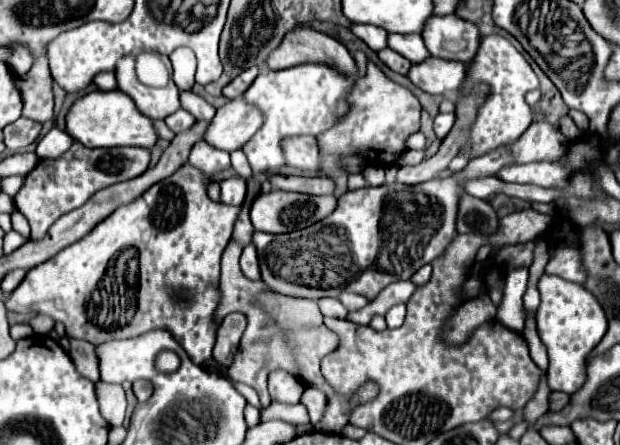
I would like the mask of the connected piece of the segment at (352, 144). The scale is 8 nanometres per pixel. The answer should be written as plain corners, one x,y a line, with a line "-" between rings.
374,63
364,77
354,81
352,93
348,93
348,103
352,109
348,109
344,121
338,121
332,129
328,129
328,133
320,133
320,137
316,137
320,153
324,153
320,161
320,165
324,165
322,173
334,181
336,197
346,191
348,177
344,169
336,169
336,161
340,161
340,157
348,157
348,153
360,153
360,157
370,159
370,164
392,165
406,151
406,139
420,129
418,99
406,87
390,81

